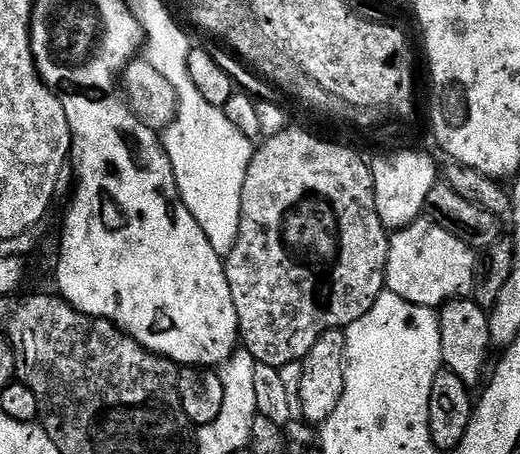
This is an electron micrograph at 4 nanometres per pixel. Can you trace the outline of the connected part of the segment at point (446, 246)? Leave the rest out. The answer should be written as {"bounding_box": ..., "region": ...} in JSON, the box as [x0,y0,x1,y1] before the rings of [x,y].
{"bounding_box":[386,218,476,309],"region":[[[419,218],[406,228],[399,228],[390,236],[390,249],[386,263],[386,288],[392,294],[425,308],[441,309],[452,300],[469,297],[474,290],[474,270],[476,267],[475,249],[469,248],[456,234],[448,234],[444,226],[435,220]]]}

